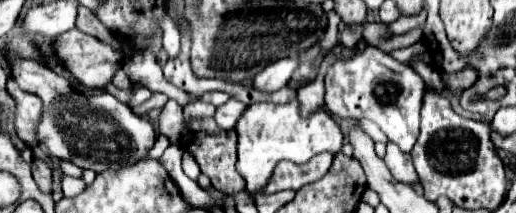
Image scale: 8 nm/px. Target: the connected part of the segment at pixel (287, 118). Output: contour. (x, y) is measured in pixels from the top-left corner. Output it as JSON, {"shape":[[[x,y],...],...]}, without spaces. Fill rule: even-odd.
{"shape":[[[297,98],[285,104],[273,104],[273,102],[251,104],[247,112],[239,118],[235,132],[239,136],[237,172],[245,178],[247,192],[253,196],[265,190],[277,162],[291,160],[295,164],[305,164],[321,152],[337,154],[343,144],[343,132],[339,124],[325,110],[317,108],[309,116],[303,116]]]}

